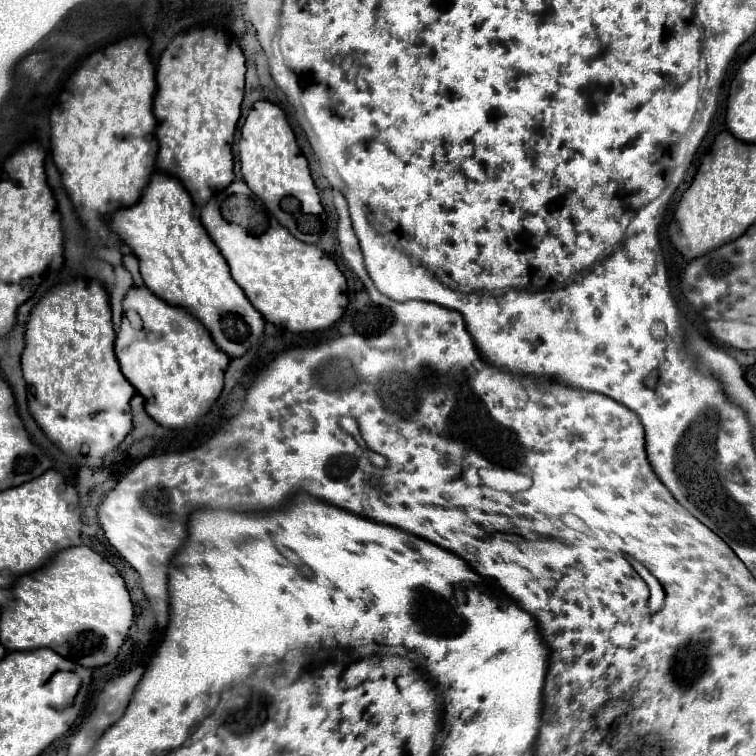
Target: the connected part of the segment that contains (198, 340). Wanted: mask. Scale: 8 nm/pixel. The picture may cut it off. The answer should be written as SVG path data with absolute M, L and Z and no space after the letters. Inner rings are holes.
M132 287L124 299L124 317L116 337L116 359L124 377L144 397L146 413L158 425L168 429L190 429L200 423L220 397L224 389L224 373L230 365L228 355L214 345L210 333L200 321L196 321L188 311L160 301L146 287Z

